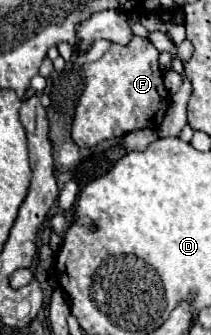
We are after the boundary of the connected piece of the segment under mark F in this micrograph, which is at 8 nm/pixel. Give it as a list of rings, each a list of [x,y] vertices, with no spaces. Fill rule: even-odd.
[[[139,36],[131,44],[111,44],[109,52],[95,62],[83,64],[85,90],[75,108],[71,138],[77,146],[97,146],[109,138],[121,138],[127,132],[143,128],[159,128],[167,110],[169,94],[163,86],[163,72],[159,70],[157,48]],[[161,104],[161,120],[159,120]]]

